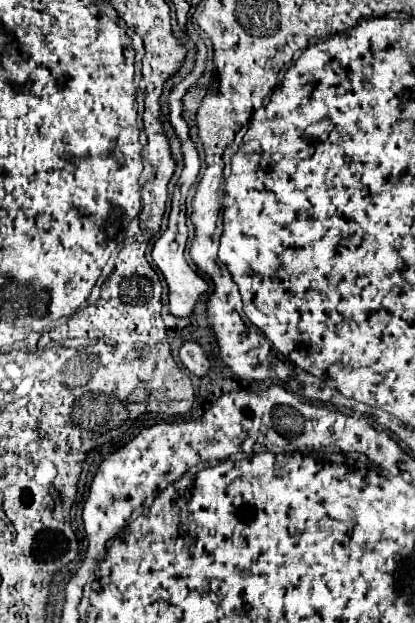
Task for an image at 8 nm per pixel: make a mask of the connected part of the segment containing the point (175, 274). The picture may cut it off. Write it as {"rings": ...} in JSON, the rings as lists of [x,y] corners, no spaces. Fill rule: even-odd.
{"rings":[[[196,162],[196,166],[184,167],[184,172],[176,184],[176,190],[174,190],[174,198],[172,198],[172,212],[170,212],[170,222],[168,222],[168,228],[166,232],[156,240],[154,244],[154,250],[152,250],[152,258],[154,258],[154,264],[160,268],[160,272],[164,274],[166,282],[168,282],[168,306],[170,306],[170,312],[178,318],[186,318],[190,320],[192,318],[192,312],[194,312],[194,306],[198,304],[200,296],[206,294],[208,290],[208,282],[196,274],[190,264],[186,262],[184,258],[184,250],[186,250],[186,240],[188,240],[188,226],[187,223],[187,212],[185,207],[186,197],[190,190],[190,186],[196,182],[196,176],[198,176],[198,170],[200,170],[201,163]]]}

